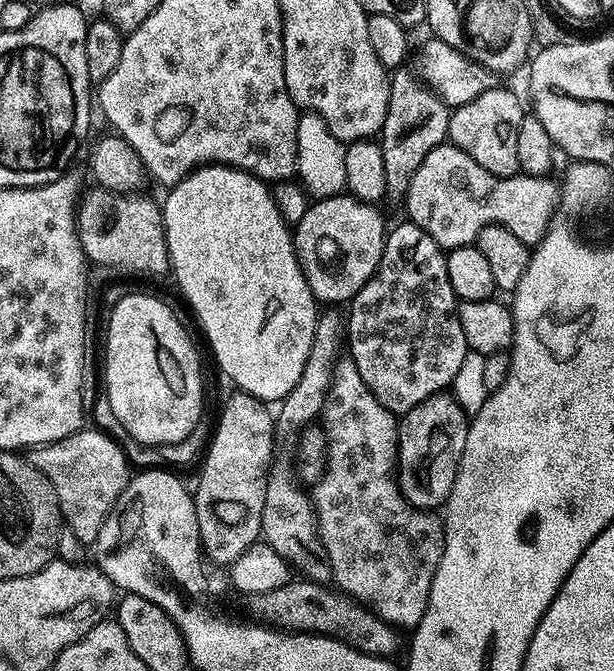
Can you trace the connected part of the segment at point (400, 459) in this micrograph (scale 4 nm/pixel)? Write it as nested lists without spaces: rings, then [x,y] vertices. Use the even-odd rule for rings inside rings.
[[[447,391],[436,392],[399,417],[396,462],[400,493],[409,504],[425,510],[439,509],[448,500],[466,446],[469,413]]]

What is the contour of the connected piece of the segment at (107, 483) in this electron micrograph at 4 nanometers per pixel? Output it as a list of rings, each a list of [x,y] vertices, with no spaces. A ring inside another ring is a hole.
[[[88,431],[75,432],[53,444],[42,444],[31,449],[26,459],[50,478],[67,531],[74,533],[84,545],[92,546],[116,496],[128,485],[130,471],[123,450],[106,433]]]

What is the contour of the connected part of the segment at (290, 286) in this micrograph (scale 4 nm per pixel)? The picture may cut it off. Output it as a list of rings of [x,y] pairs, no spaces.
[[[213,164],[197,168],[186,179],[179,180],[169,192],[172,193],[162,200],[162,211],[170,272],[171,275],[176,275],[176,284],[180,287],[181,294],[188,299],[193,314],[200,319],[200,328],[204,331],[209,346],[212,347],[212,356],[216,359],[217,366],[236,383],[235,387],[239,391],[265,402],[273,402],[272,400],[283,402],[290,394],[290,390],[294,390],[294,386],[298,386],[298,378],[302,378],[306,358],[310,358],[310,346],[314,342],[314,330],[318,319],[318,311],[316,312],[318,303],[300,269],[293,244],[293,233],[290,231],[289,225],[285,224],[278,214],[278,206],[274,206],[271,187],[265,181],[251,176],[240,168]]]

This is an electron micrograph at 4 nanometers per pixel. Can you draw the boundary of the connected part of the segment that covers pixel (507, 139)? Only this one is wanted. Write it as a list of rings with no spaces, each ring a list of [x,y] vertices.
[[[497,86],[478,94],[474,102],[466,102],[461,108],[451,109],[448,117],[448,140],[462,149],[482,170],[490,170],[490,174],[495,176],[515,176],[520,172],[520,163],[518,162],[518,126],[522,126],[526,108],[520,105],[520,100],[508,88]]]

